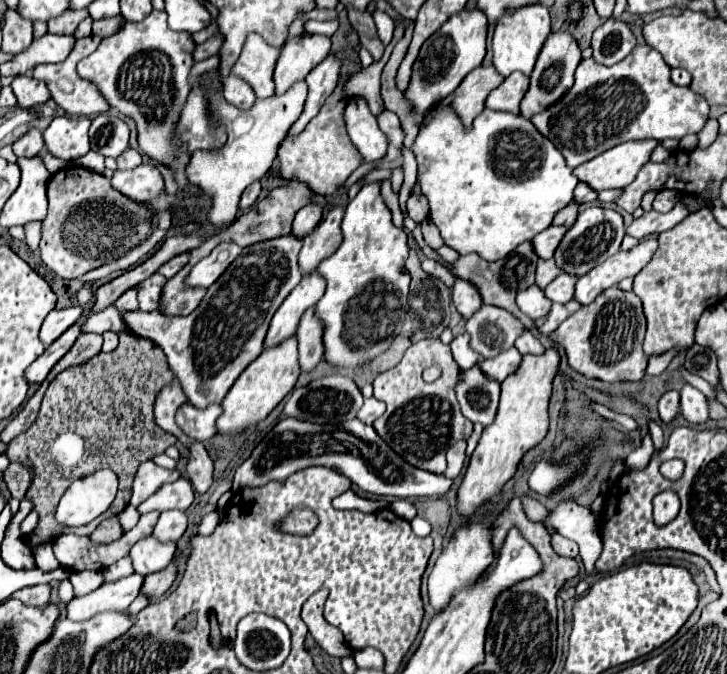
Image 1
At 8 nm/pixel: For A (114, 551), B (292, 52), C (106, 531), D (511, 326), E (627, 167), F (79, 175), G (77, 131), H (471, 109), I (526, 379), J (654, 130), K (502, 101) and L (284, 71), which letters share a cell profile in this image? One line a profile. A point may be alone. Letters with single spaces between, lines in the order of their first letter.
A
B L
C
D
E
F
G
H
I
J
K

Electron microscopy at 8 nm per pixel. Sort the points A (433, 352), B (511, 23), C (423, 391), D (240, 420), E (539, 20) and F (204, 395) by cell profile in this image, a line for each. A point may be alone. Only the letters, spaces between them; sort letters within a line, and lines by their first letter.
A C
B E
D
F

